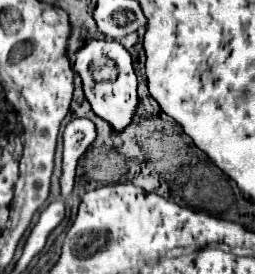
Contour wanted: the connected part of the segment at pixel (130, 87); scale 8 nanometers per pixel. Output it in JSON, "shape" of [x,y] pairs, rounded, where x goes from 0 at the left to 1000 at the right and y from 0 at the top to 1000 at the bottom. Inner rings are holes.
{"shape":[[[337,131],[322,175],[298,190],[290,255],[322,285],[329,350],[353,372],[369,416],[416,438],[447,474],[463,482],[486,474],[518,445],[541,387],[541,343],[533,343],[541,292],[525,270],[510,190],[463,153],[408,153],[408,146]]]}

